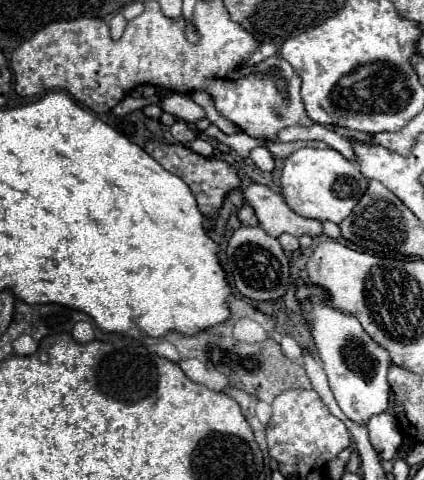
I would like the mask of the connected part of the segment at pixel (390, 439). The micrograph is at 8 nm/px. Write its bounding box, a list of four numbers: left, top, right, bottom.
[368,412,402,460]

